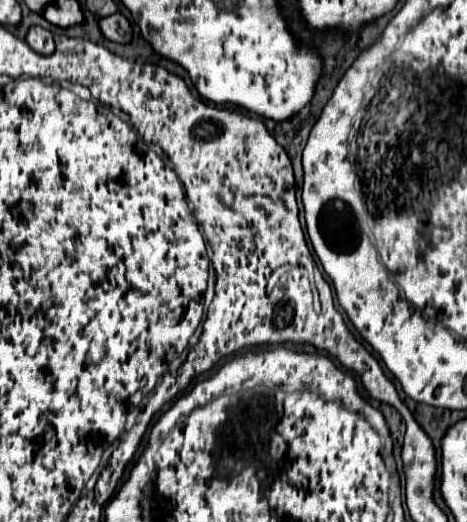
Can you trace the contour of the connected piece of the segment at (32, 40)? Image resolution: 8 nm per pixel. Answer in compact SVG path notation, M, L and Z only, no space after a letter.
M33 26L27 34L27 44L43 56L49 56L55 52L55 42L53 42L53 34L41 26Z

